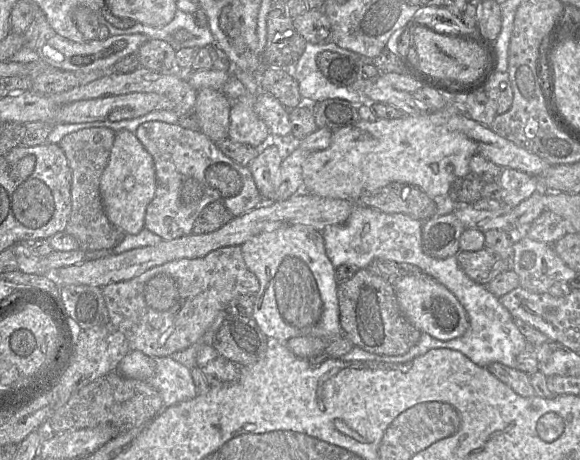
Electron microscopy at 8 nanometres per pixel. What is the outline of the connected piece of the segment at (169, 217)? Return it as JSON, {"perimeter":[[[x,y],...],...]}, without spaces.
{"perimeter":[[[151,121],[141,124],[134,134],[152,156],[156,176],[156,191],[154,198],[146,208],[144,228],[160,236],[163,240],[173,240],[192,234],[196,219],[213,202],[220,202],[234,217],[251,211],[264,202],[249,167],[239,165],[226,156],[201,131],[185,129],[179,124]]]}

